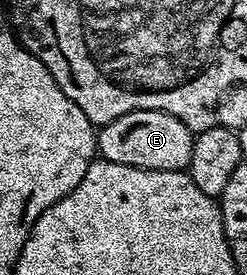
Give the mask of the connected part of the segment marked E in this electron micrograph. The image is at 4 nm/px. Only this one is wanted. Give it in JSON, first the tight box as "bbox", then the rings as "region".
{"bbox":[97,110,195,172],"region":[[[135,110],[100,125],[97,151],[100,159],[143,170],[184,172],[191,162],[195,133],[179,118],[159,110]]]}

